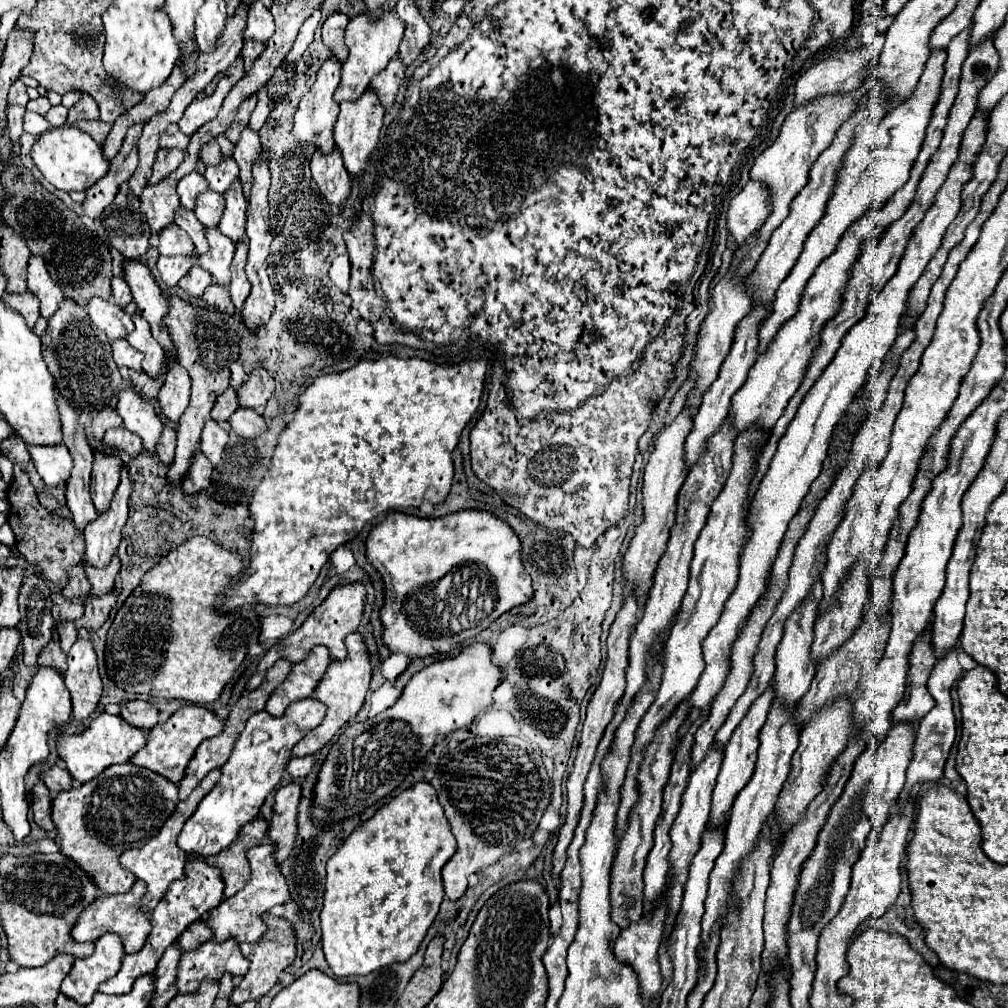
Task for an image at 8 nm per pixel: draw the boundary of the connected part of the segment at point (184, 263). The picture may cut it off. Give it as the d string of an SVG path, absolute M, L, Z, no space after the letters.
M198 255L194 259L186 259L186 257L162 257L158 259L158 271L160 271L160 277L166 285L176 285L188 271L192 265L198 263Z

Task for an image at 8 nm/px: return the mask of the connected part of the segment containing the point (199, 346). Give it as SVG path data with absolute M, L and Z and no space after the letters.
M176 295L168 297L168 313L164 317L164 323L168 327L168 333L172 337L172 343L178 351L178 363L190 373L192 381L192 393L190 393L190 405L186 407L180 423L178 423L178 445L176 445L176 457L168 471L168 483L180 485L182 475L188 471L192 455L200 449L200 433L210 417L210 411L214 407L216 397L228 389L230 383L230 365L238 359L240 353L240 339L242 339L242 325L238 317L230 317L220 313L216 307L196 307L186 301L182 301Z

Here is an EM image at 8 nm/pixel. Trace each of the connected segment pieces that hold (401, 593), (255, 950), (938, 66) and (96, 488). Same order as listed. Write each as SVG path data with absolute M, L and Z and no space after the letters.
M392 511L392 513L386 515L386 519L382 523L378 523L370 531L370 535L366 539L366 559L380 573L380 577L384 581L384 593L386 595L384 595L384 605L380 609L382 643L392 653L404 653L410 659L426 657L426 655L432 655L432 653L450 653L450 649L464 645L466 641L474 639L480 631L484 631L502 613L530 601L530 597L532 597L532 579L530 579L530 575L526 575L524 565L520 561L520 541L518 541L518 537L514 535L514 531L510 527L506 527L506 523L502 519L498 519L498 517L494 517L492 513L486 513L486 511L458 511L458 513L446 515L446 517L438 517L438 519L422 519L422 517Z
M264 913L262 921L266 923L266 935L262 935L258 943L240 943L240 951L250 961L250 969L230 995L230 1003L234 1005L240 1005L244 1001L258 1001L260 997L264 997L272 989L272 985L278 981L278 975L296 957L296 937L294 937L292 927L282 917L272 917L270 913Z
M932 51L930 59L926 61L924 73L918 81L918 87L914 89L914 95L910 95L910 99L906 99L906 103L902 103L902 107L894 107L894 111L890 111L890 115L886 115L878 127L874 127L874 129L866 127L862 133L856 135L850 151L846 153L846 157L842 161L842 169L838 171L836 187L828 201L826 215L812 229L794 269L778 287L772 315L762 323L762 329L760 329L758 353L766 351L768 343L774 339L780 325L796 313L804 285L812 277L814 269L822 263L822 259L826 259L836 249L842 233L850 227L850 223L854 223L868 207L882 205L886 199L890 199L890 195L894 195L894 191L898 191L910 177L910 169L912 169L914 159L918 157L918 151L922 147L924 133L930 123L934 103L938 101L938 95L940 95L944 63L946 63L946 51Z
M94 451L94 467L92 467L92 501L98 509L98 513L106 511L110 505L114 491L120 483L120 469L122 459L116 455L102 455L100 451Z

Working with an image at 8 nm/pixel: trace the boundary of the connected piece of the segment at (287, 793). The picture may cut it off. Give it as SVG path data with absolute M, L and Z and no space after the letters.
M292 781L276 791L272 819L268 821L268 839L276 847L274 859L282 863L294 849L296 839L296 809L300 801L300 781Z

